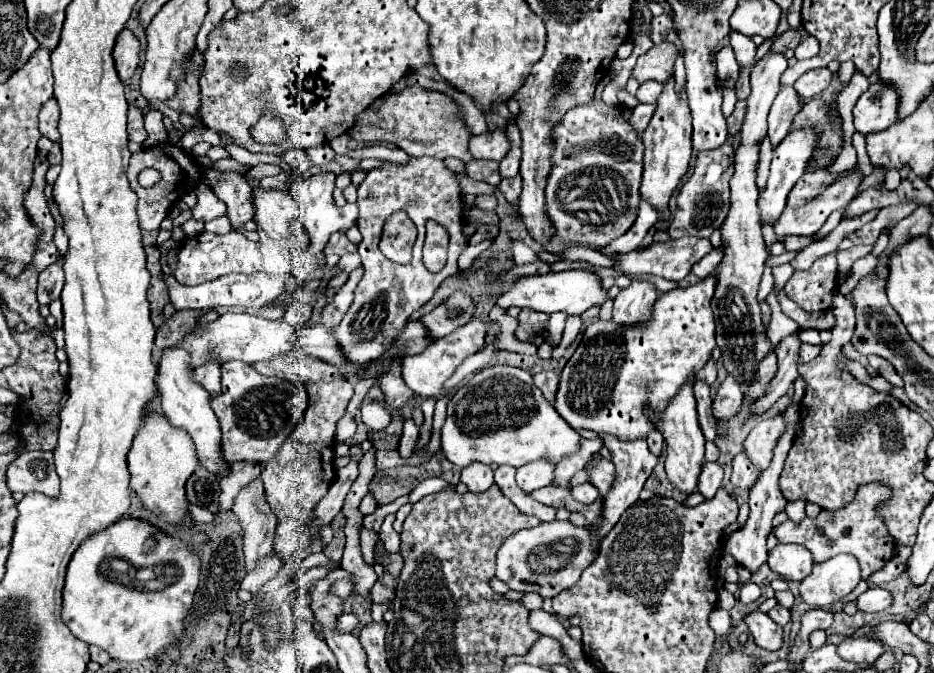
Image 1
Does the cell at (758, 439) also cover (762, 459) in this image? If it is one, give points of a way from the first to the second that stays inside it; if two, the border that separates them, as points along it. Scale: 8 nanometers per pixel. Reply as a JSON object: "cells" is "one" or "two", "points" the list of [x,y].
{"cells":"one","points":[[764,449]]}

